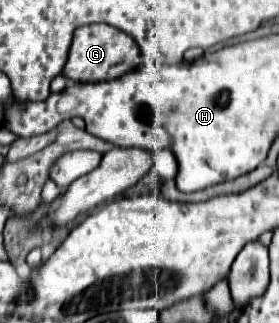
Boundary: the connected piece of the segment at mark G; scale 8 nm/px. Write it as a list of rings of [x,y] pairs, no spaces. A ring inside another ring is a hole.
[[[105,23],[79,27],[73,35],[73,43],[69,49],[67,65],[63,67],[63,75],[67,75],[73,81],[107,81],[139,67],[143,63],[143,55],[137,43],[129,35],[115,35],[115,33],[125,33],[125,31]]]

